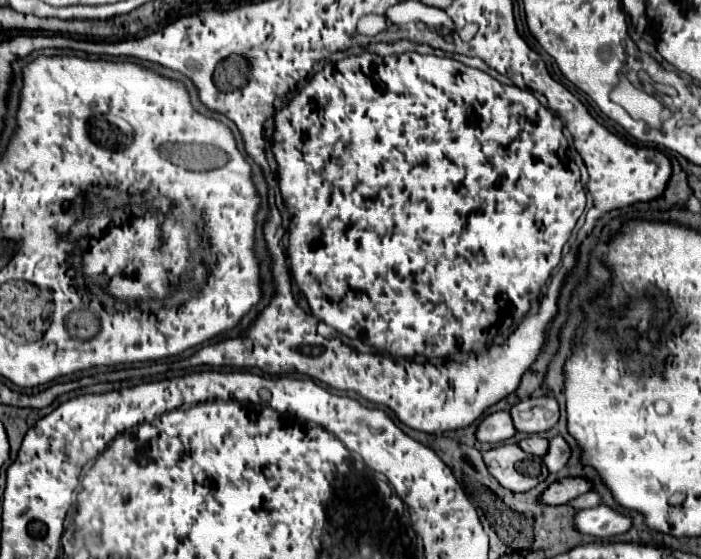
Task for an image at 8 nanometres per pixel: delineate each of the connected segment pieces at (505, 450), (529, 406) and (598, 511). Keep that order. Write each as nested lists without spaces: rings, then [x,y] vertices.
[[[503,444],[483,456],[489,472],[511,492],[527,492],[549,476],[543,458],[527,454],[517,444]]]
[[[553,396],[527,398],[511,408],[511,416],[519,432],[539,434],[547,432],[559,422],[559,404]]]
[[[609,506],[581,510],[575,518],[575,528],[579,528],[579,532],[599,536],[599,538],[623,534],[631,528],[631,524],[633,524],[633,520],[629,516],[623,516],[621,512],[617,512]]]

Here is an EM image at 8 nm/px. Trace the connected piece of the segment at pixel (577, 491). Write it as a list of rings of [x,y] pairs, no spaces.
[[[561,478],[557,482],[553,482],[541,496],[541,500],[545,504],[551,504],[551,506],[557,506],[557,504],[569,504],[571,500],[575,500],[577,496],[589,492],[593,488],[591,480],[587,478]]]

